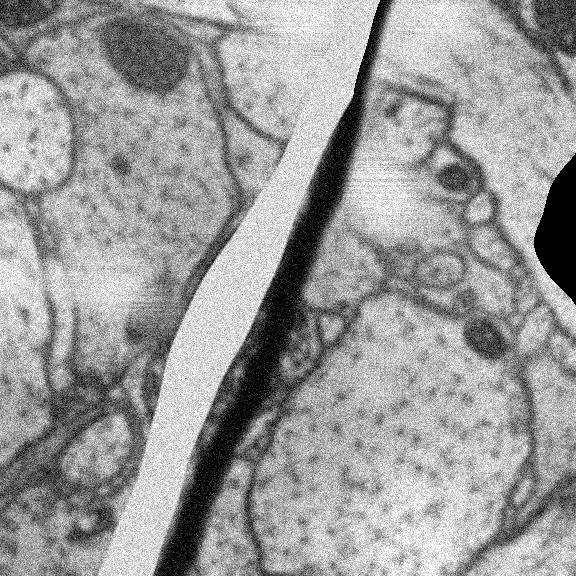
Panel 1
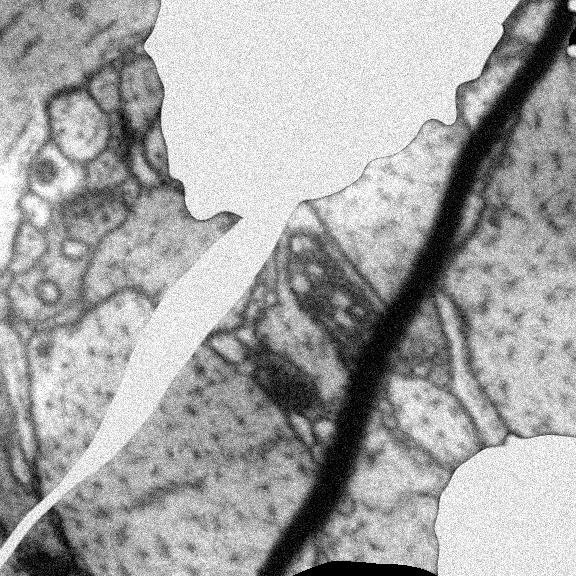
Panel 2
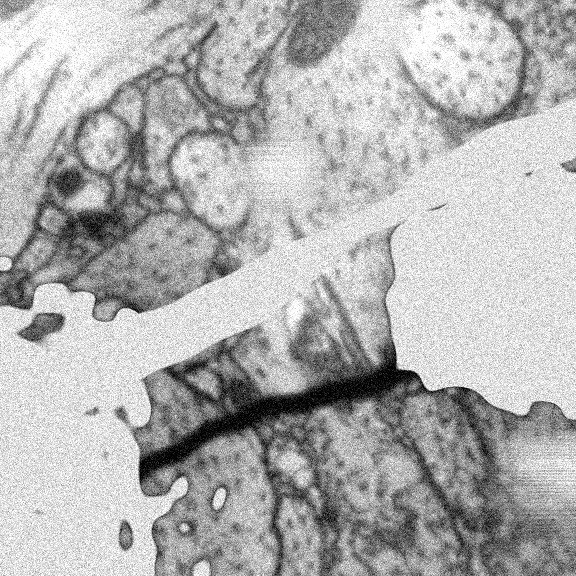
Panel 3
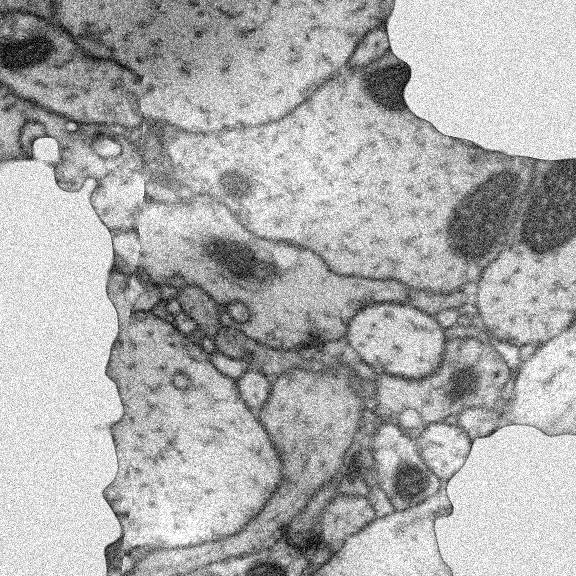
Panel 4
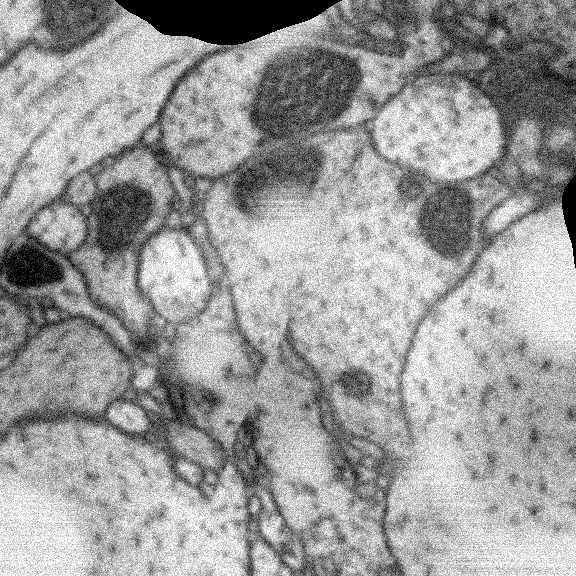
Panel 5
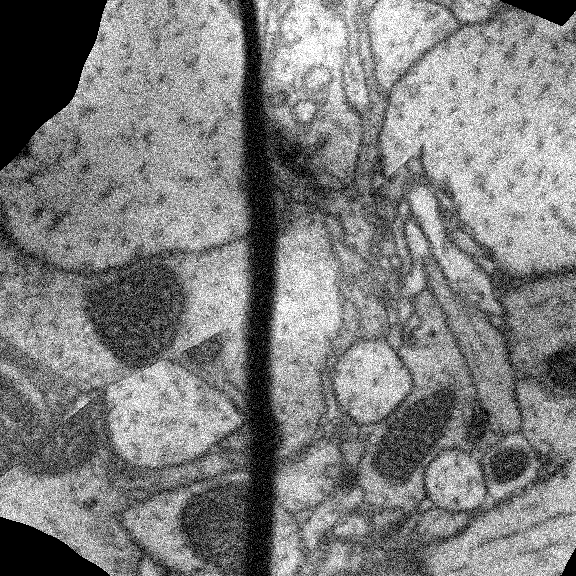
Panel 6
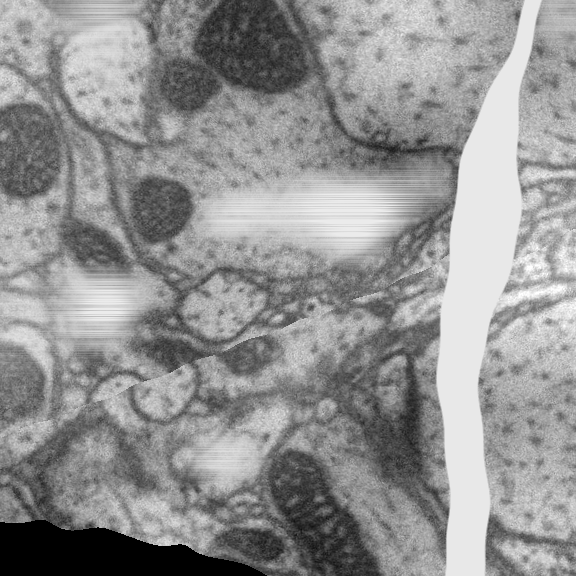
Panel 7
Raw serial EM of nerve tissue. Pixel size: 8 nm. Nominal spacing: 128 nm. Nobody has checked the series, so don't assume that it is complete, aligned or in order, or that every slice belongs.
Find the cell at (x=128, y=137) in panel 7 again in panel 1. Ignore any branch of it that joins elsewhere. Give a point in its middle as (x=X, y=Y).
(x=16, y=130)

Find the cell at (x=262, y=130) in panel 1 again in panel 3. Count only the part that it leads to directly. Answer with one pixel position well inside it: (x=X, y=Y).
(x=249, y=13)

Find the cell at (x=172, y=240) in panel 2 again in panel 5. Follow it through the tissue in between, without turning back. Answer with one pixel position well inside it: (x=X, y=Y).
(x=72, y=366)

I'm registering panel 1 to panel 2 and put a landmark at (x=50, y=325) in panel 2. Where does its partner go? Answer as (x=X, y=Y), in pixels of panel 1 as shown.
(x=479, y=327)

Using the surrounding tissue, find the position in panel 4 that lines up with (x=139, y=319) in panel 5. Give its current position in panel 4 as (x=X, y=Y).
(x=346, y=375)

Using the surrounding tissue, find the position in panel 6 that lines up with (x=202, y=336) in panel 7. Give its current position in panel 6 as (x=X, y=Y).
(x=402, y=391)

